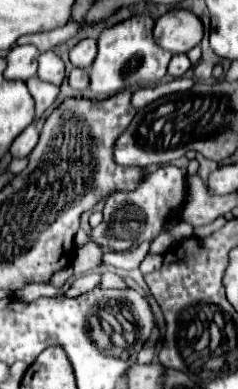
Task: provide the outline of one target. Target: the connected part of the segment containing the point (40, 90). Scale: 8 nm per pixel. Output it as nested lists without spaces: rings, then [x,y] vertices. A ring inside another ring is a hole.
[[[30,77],[26,81],[26,85],[30,89],[30,95],[36,101],[36,117],[40,117],[54,103],[54,99],[58,95],[58,87],[52,85],[52,83],[46,83],[46,81],[38,79],[38,77]]]

